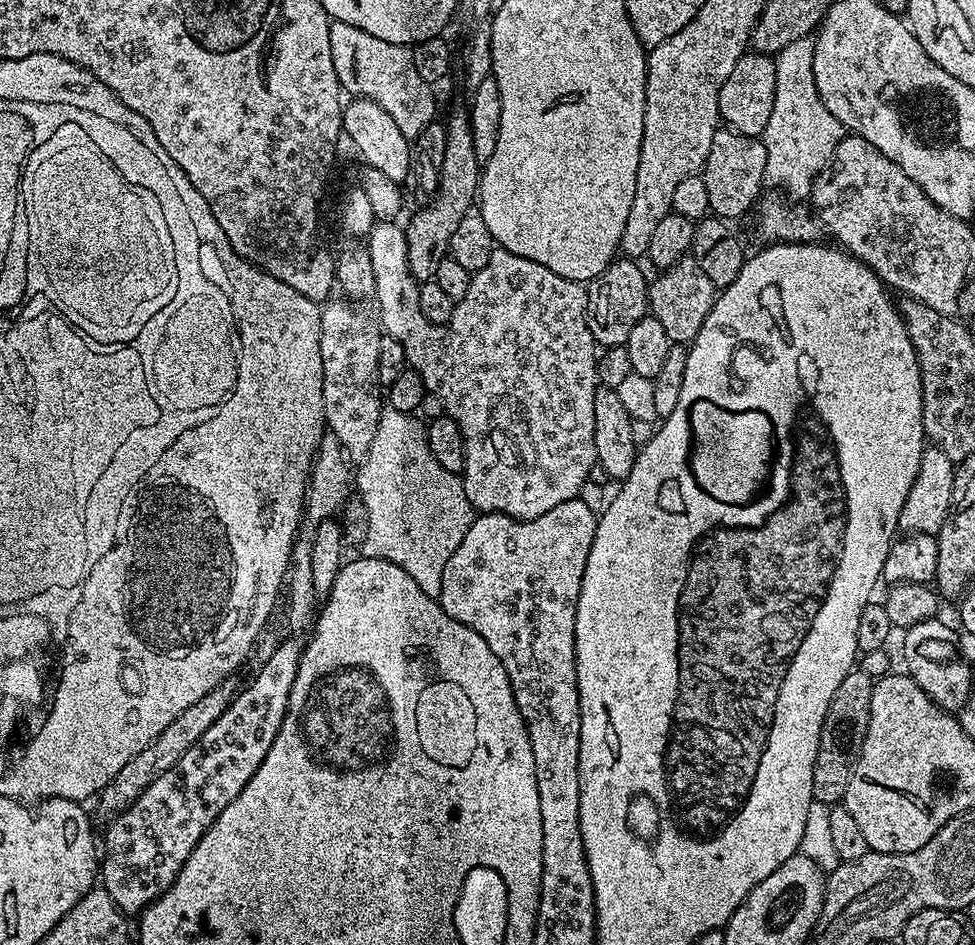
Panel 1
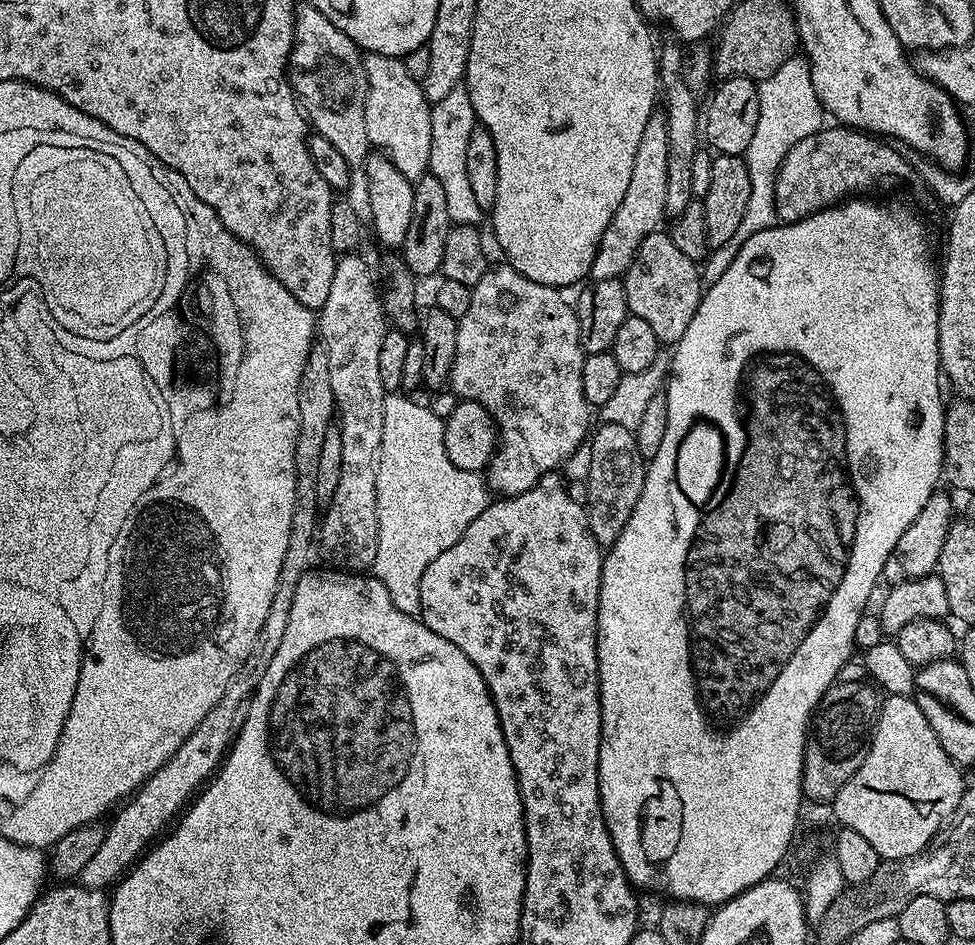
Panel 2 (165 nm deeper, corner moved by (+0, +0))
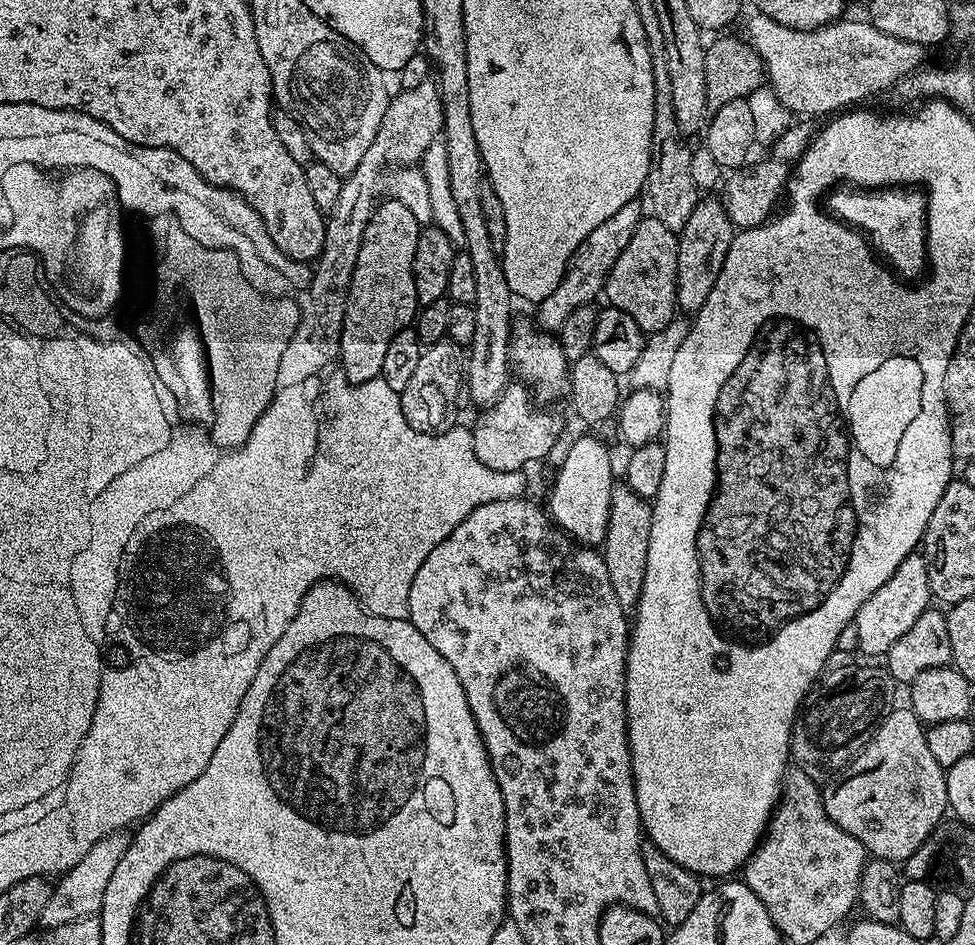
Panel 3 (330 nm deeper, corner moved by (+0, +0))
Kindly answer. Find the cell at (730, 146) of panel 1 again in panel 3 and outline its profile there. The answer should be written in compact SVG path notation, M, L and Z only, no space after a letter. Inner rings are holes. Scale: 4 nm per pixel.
M702 198L696 203L696 209L694 210L694 214L690 214L690 222L686 222L686 226L684 227L684 231L679 233L676 245L678 246L678 274L676 275L676 307L679 309L681 313L684 314L694 314L697 310L704 305L706 302L706 298L710 298L710 290L714 286L714 282L718 282L718 274L722 270L722 266L726 262L726 254L730 250L730 246L732 245L732 239L737 234L737 229L734 227L732 220L728 217L728 211L724 208L723 199L716 198L716 200L708 200L712 198Z

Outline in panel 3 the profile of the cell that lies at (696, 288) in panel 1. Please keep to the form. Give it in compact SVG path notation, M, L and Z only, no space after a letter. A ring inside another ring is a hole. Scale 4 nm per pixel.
M641 219L634 238L626 242L626 250L618 254L618 262L610 270L603 295L611 307L622 310L638 322L645 334L662 330L677 315L676 275L678 274L677 233L666 230L662 222Z

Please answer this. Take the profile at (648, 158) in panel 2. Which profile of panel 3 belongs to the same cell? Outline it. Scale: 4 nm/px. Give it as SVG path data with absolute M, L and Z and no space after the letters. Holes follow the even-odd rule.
M633 202L622 206L622 210L618 210L618 214L614 214L610 218L606 218L606 222L602 222L602 226L594 226L594 230L590 230L590 234L578 246L578 250L574 250L574 254L568 260L562 282L558 282L558 286L554 286L554 294L545 296L539 301L540 309L536 312L537 321L535 320L535 323L543 331L559 333L562 322L566 322L566 318L570 318L570 314L574 314L574 310L578 310L584 304L592 304L595 296L599 297L603 293L610 270L614 266L614 262L618 262L618 254L622 254L622 250L626 250L626 242L630 242L630 238L634 238L634 230L641 222L642 213L640 213L638 205L639 203Z

